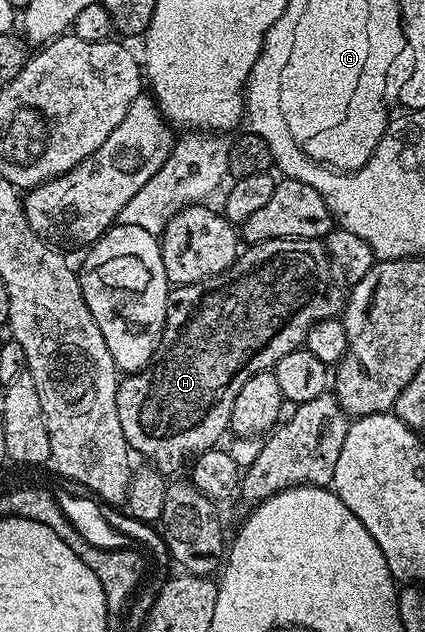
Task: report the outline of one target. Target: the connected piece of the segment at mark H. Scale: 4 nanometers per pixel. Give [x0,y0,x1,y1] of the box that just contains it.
[116,240,346,474]

